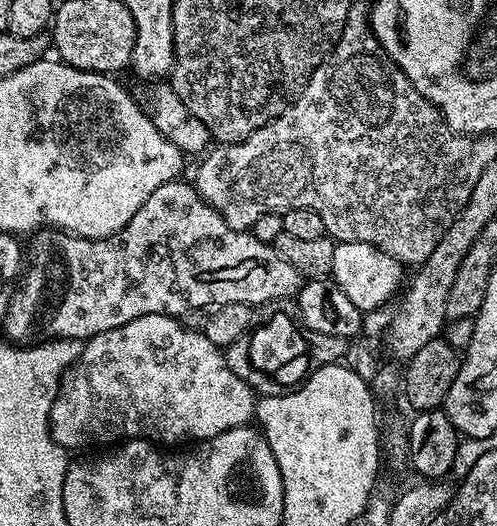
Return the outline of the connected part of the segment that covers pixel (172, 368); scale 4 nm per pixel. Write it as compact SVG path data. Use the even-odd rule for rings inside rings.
M139 313L138 317L133 318L131 322L124 323L114 330L104 331L102 334L97 334L87 340L81 346L83 347L82 354L78 357L79 378L68 378L69 376L65 378L58 394L58 399L50 408L50 435L54 438L55 443L67 451L86 449L89 445L111 444L110 446L113 446L115 443L122 443L127 439L149 441L162 447L174 447L178 445L174 437L182 437L182 433L213 433L214 435L214 425L206 425L206 421L210 421L210 417L214 417L214 409L218 409L218 405L214 405L214 401L222 401L222 393L226 393L226 389L235 387L235 384L232 383L233 374L230 372L229 365L226 362L226 354L219 345L212 343L212 339L208 339L205 332L198 330L197 333L194 329L185 329L181 323L182 321L177 316L170 316L166 313ZM81 380L86 384L86 389L90 393L82 393Z

